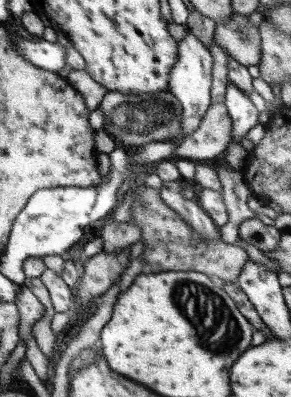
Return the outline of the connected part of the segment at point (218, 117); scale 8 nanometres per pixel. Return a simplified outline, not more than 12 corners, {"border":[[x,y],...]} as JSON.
{"border":[[212,101],[170,159],[204,161],[226,151],[232,119]]}

